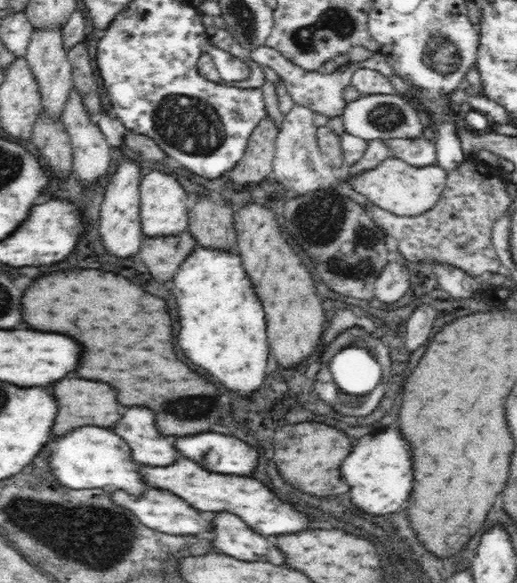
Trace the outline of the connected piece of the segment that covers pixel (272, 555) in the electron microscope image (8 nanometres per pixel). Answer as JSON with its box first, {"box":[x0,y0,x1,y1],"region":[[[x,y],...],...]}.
{"box":[211,514,287,566],"region":[[[217,514],[216,538],[211,542],[215,542],[215,546],[227,556],[247,562],[263,560],[277,566],[287,564],[285,554],[275,546],[277,538],[261,536],[235,514]]]}

